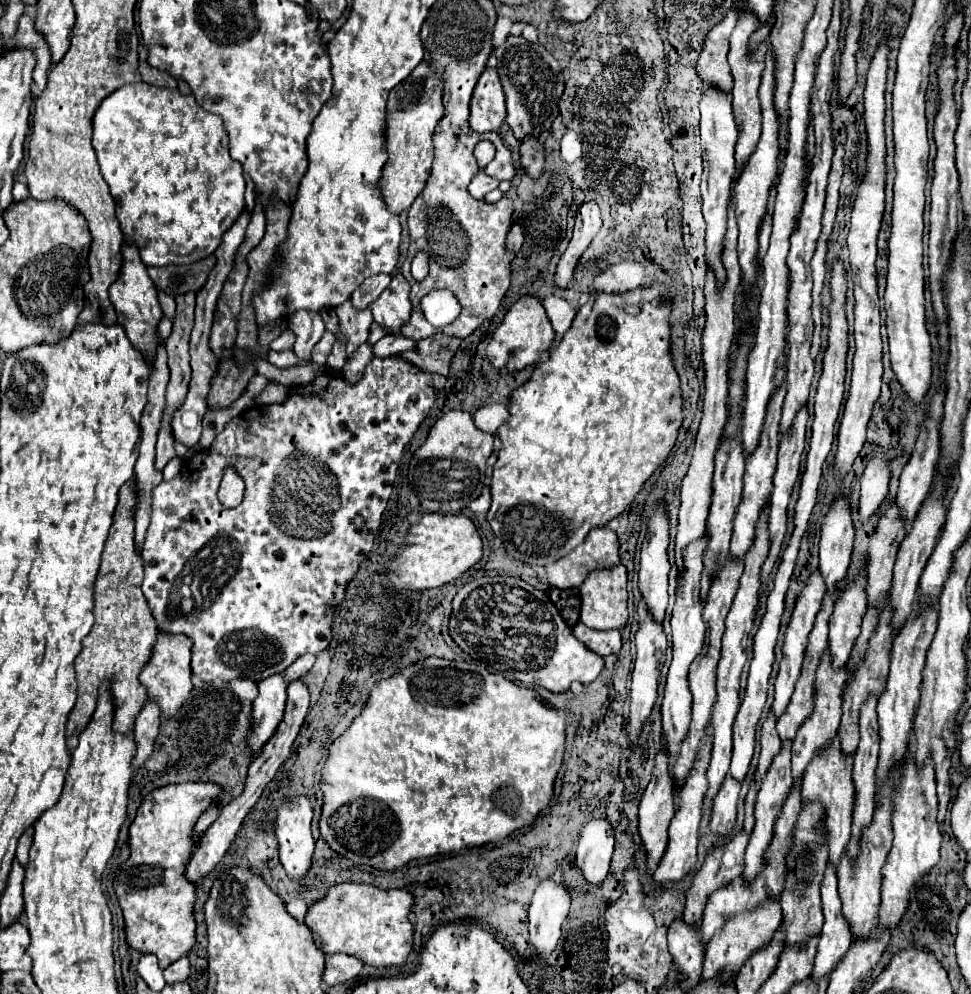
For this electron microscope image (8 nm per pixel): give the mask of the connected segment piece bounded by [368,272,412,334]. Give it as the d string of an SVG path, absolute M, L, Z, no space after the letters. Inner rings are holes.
M400 272L392 276L390 286L368 306L374 314L374 322L392 334L400 334L404 322L412 314L412 304L408 300L410 284L402 278Z

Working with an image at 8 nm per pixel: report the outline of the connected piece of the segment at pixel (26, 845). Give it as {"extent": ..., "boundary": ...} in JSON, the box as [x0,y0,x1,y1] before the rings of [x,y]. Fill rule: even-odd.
{"extent":[16,826,34,864],"boundary":[[[30,826],[24,834],[22,834],[22,838],[20,838],[20,842],[18,842],[18,850],[16,850],[16,858],[20,860],[20,864],[28,864],[28,852],[30,852],[30,846],[32,846],[32,836],[34,836],[34,828]]]}

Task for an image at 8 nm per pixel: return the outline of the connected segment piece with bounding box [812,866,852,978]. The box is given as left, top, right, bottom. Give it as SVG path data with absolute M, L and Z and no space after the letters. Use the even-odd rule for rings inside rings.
M832 866L826 868L822 880L822 910L824 910L824 928L818 938L818 952L812 978L830 976L836 968L836 962L844 958L848 946L852 944L852 932L848 928L846 918L842 916L842 904L838 898L836 870Z

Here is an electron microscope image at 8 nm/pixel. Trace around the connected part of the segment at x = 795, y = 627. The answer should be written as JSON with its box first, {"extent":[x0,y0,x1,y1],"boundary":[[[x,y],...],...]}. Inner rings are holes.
{"extent":[772,574,826,718],"boundary":[[[812,574],[808,578],[808,584],[806,588],[800,592],[798,600],[796,600],[796,608],[794,608],[794,614],[792,614],[792,620],[788,624],[788,630],[786,630],[786,638],[784,638],[784,658],[780,662],[780,670],[778,670],[778,676],[776,676],[776,698],[774,698],[774,704],[772,704],[772,714],[776,718],[780,718],[780,714],[784,714],[784,710],[788,708],[788,702],[790,702],[790,696],[792,696],[792,690],[796,686],[796,678],[800,678],[800,666],[804,662],[804,650],[808,646],[808,634],[812,632],[812,626],[814,626],[814,620],[816,620],[816,614],[820,612],[820,606],[822,606],[822,598],[826,594],[826,584],[824,580],[820,578],[820,574]]]}

